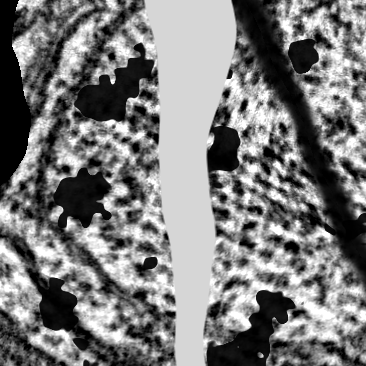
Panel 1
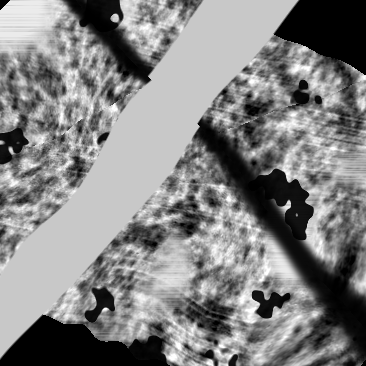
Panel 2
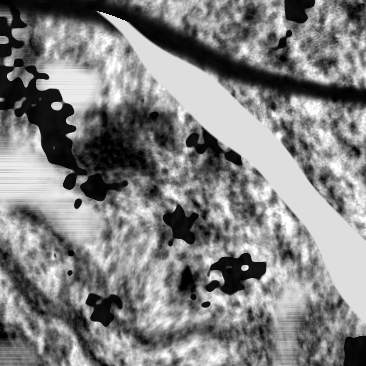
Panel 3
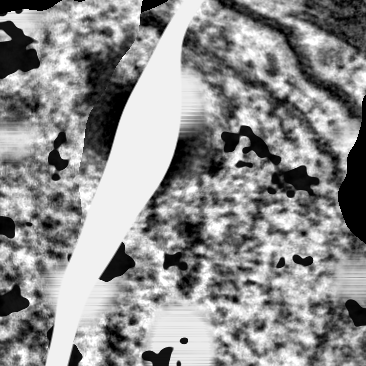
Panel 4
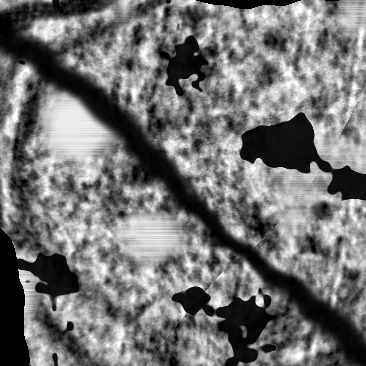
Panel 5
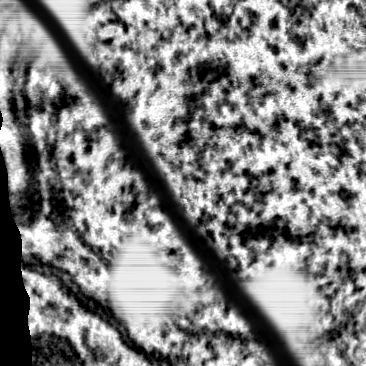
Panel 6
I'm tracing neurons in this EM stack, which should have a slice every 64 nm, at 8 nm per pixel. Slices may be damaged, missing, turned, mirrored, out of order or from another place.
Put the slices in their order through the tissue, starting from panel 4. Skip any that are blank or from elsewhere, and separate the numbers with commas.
4, 3, 2, 6, 5, 1

